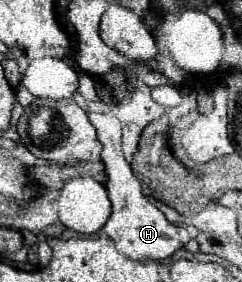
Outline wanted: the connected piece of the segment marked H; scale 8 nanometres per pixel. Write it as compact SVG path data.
M90 112L90 124L96 130L96 138L100 142L100 160L104 166L104 186L108 192L108 198L112 202L112 216L108 224L104 226L104 234L116 242L116 248L136 260L144 258L154 258L162 260L168 258L174 250L178 250L182 244L190 240L188 232L182 226L174 226L166 220L166 216L152 204L150 198L144 194L144 186L140 178L134 174L132 166L126 162L120 146L120 136L122 136L122 126L120 122L110 116L110 114L96 114Z

